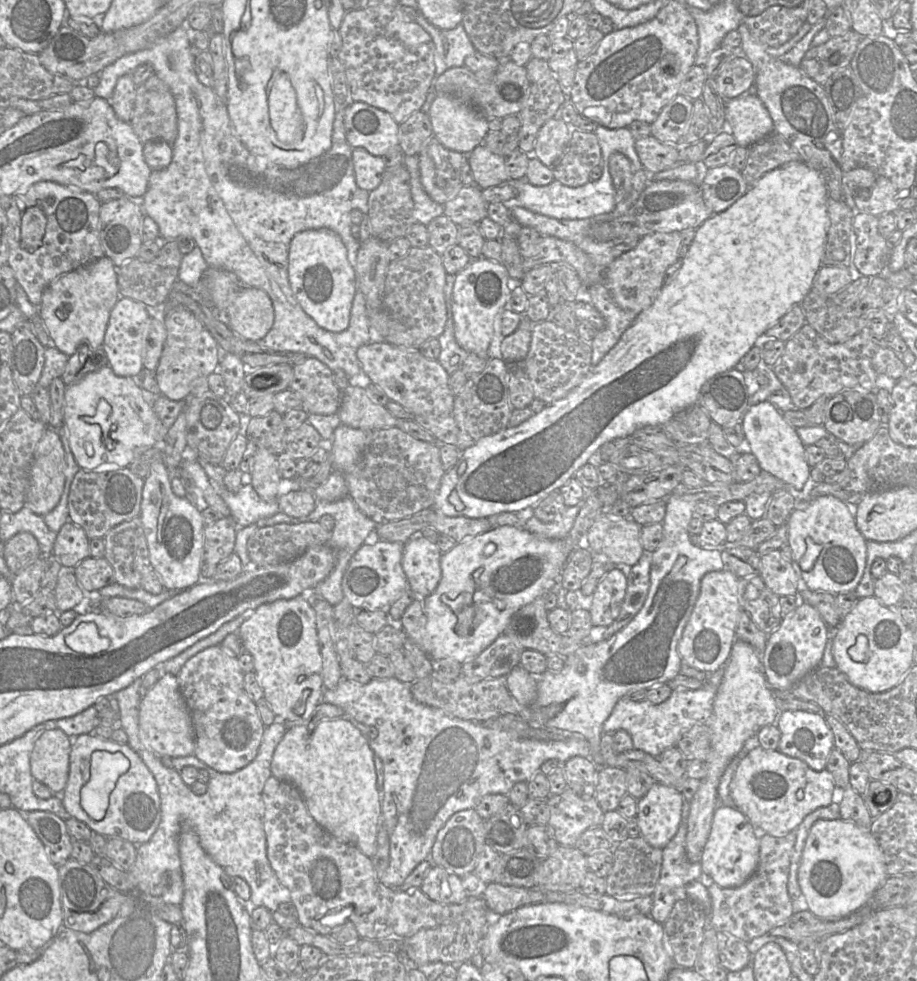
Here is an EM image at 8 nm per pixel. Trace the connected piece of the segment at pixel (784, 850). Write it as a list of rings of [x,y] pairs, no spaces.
[[[796,829],[781,837],[764,832],[760,834],[759,863],[754,874],[738,887],[725,888],[714,882],[707,888],[711,897],[709,926],[716,932],[729,933],[744,942],[768,934],[772,928],[782,925],[793,914],[787,882]]]

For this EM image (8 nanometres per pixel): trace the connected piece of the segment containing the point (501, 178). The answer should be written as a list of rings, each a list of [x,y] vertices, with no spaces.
[[[484,145],[474,148],[467,155],[467,161],[475,184],[481,189],[499,186],[511,179],[505,164],[505,157],[493,153]]]

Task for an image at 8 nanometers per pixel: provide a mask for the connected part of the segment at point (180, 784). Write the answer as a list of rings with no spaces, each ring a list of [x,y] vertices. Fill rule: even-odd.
[[[138,678],[126,688],[112,694],[119,704],[120,724],[128,737],[127,744],[140,756],[154,776],[160,796],[161,821],[150,840],[144,844],[137,845],[136,860],[129,871],[126,871],[129,873],[135,888],[133,894],[140,897],[140,901],[150,901],[151,890],[160,883],[161,876],[164,873],[168,873],[171,884],[167,891],[161,895],[161,901],[166,904],[181,906],[184,897],[184,885],[178,839],[182,830],[182,824],[190,825],[197,834],[201,847],[210,858],[218,864],[230,878],[240,877],[248,883],[251,889],[250,904],[252,904],[252,906],[266,907],[272,913],[274,922],[285,932],[297,927],[299,925],[297,913],[284,916],[278,912],[278,907],[282,903],[289,903],[293,910],[295,910],[295,905],[291,900],[290,891],[279,882],[267,857],[266,836],[264,832],[264,801],[262,798],[264,784],[272,775],[270,767],[274,750],[286,733],[287,728],[284,724],[278,722],[266,726],[257,755],[253,761],[234,773],[221,773],[216,770],[207,770],[209,774],[207,791],[203,795],[197,795],[183,782],[178,771],[165,766],[161,758],[141,742],[139,737],[139,707],[143,695],[141,683],[142,678]]]

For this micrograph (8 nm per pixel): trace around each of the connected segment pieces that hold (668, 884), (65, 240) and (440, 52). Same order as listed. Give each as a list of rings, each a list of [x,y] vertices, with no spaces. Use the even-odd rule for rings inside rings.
[[[682,796],[682,813],[679,828],[675,836],[662,849],[663,854],[660,877],[652,894],[652,908],[649,914],[654,920],[661,923],[662,925],[668,918],[674,903],[678,899],[686,898],[686,885],[693,880],[697,880],[702,873],[701,864],[699,862],[690,862],[686,854],[685,844],[690,802],[691,801],[687,801],[686,796]]]
[[[53,181],[36,182],[12,195],[12,203],[6,211],[6,240],[9,248],[7,264],[33,305],[41,304],[43,291],[57,277],[105,256],[100,242],[101,203],[91,192]],[[32,206],[42,209],[47,224],[41,245],[29,251],[21,246],[20,227],[23,213]]]
[[[419,11],[415,22],[431,36],[435,45],[435,75],[421,107],[421,111],[428,114],[437,95],[435,80],[447,69],[464,66],[466,57],[472,55],[476,49],[461,24],[449,30],[440,29],[432,25]]]

